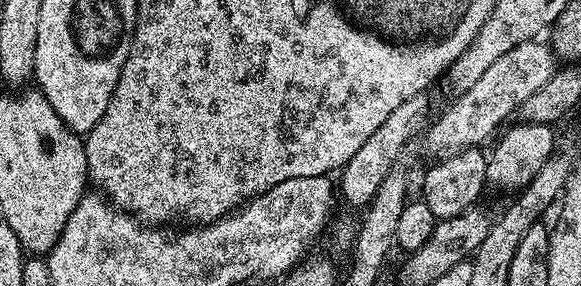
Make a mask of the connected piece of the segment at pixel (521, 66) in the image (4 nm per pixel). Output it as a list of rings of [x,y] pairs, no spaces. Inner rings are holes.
[[[531,41],[516,45],[516,49],[508,49],[500,61],[493,63],[480,81],[472,85],[464,94],[457,96],[454,104],[425,130],[426,151],[435,160],[444,159],[447,155],[455,155],[467,147],[478,147],[482,142],[493,136],[507,122],[509,115],[513,116],[540,85],[552,78],[556,70],[554,52],[542,41]],[[498,127],[498,128],[497,128]],[[495,130],[495,131],[494,131]],[[494,131],[494,132],[493,132]]]

